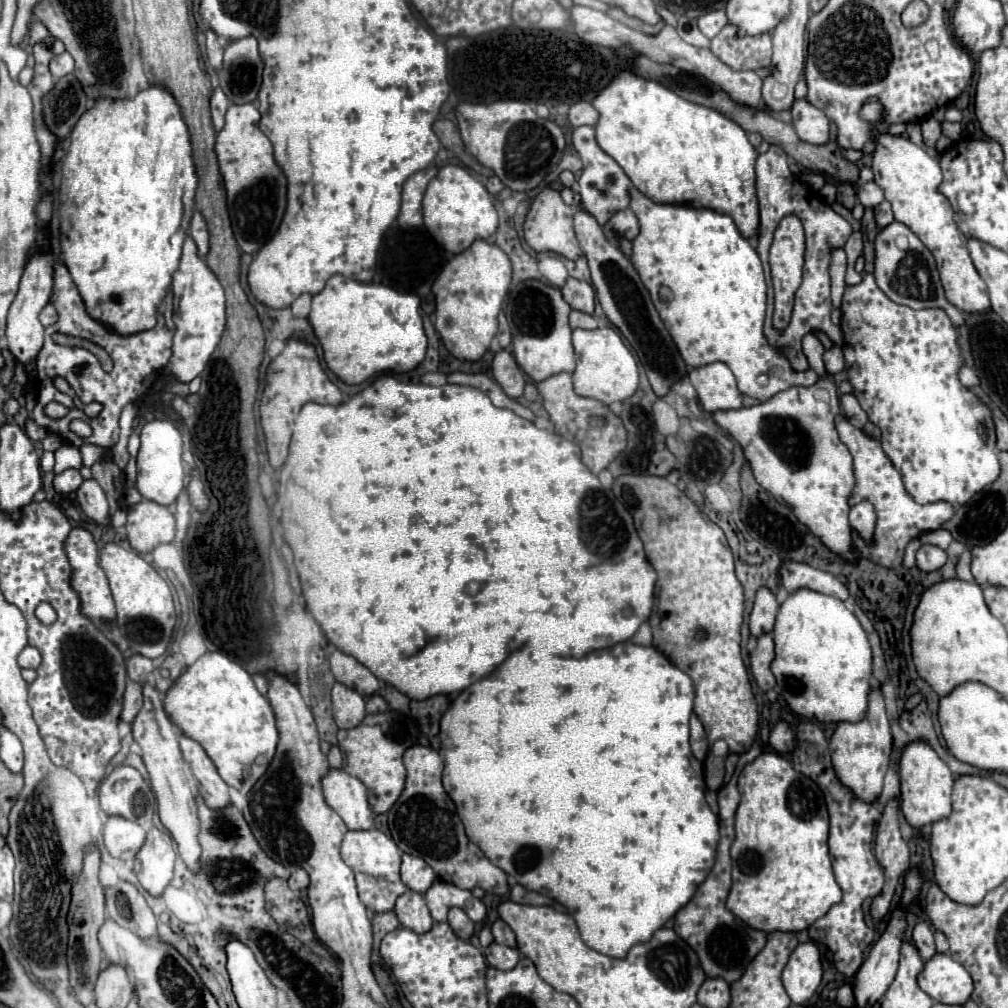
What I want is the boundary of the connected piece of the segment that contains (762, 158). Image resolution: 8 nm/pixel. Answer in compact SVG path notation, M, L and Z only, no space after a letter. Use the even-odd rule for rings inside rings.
M771 146L765 154L759 154L755 162L755 172L757 172L757 198L759 198L759 212L761 212L761 222L759 222L759 232L757 232L757 254L761 256L761 262L765 266L765 276L767 276L767 316L765 316L765 326L763 334L765 338L775 338L777 342L769 342L769 346L775 346L781 350L781 354L791 362L791 368L795 372L805 372L809 370L809 362L803 354L801 340L805 334L811 334L815 330L825 332L835 344L843 344L843 334L841 328L831 324L829 316L833 310L831 304L831 274L829 274L829 264L831 264L831 254L837 248L843 248L849 234L853 232L849 222L835 214L825 202L819 200L815 192L811 192L807 186L803 186L789 170L787 166L787 154L779 146ZM795 214L805 230L811 230L811 252L805 256L805 270L803 270L803 281L797 294L795 294L795 308L793 308L793 318L789 326L779 334L771 326L771 314L773 314L773 286L771 286L771 276L769 276L769 246L773 240L773 232L781 218Z

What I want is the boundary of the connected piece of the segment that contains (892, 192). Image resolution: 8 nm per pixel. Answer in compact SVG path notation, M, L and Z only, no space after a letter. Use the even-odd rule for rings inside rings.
M877 98L865 100L859 114L873 130L875 152L871 160L871 170L875 174L875 182L885 192L885 200L889 200L893 206L895 220L915 232L915 236L933 252L945 298L959 310L985 312L989 308L987 286L971 262L963 234L955 226L949 200L937 192L937 186L943 180L939 162L935 162L925 150L915 146L907 136L893 136L887 130L879 130L885 122L885 108Z

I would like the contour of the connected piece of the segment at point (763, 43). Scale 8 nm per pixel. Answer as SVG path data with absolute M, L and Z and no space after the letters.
M727 24L713 40L711 50L733 70L757 70L771 64L771 34L739 36L735 24Z

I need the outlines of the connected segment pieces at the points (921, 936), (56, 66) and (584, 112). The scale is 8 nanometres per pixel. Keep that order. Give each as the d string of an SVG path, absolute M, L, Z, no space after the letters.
M921 922L912 931L912 943L917 946L917 950L923 961L931 960L937 950L935 947L934 930L929 924Z
M63 52L63 54L57 54L57 56L53 56L53 60L51 60L49 68L51 68L51 74L53 74L55 78L61 78L61 76L73 74L75 62L73 62L73 58L69 56L69 52Z
M581 100L581 102L577 102L577 104L573 104L569 108L569 122L571 122L571 126L583 126L583 124L593 126L597 122L597 118L599 118L599 114L589 102Z

